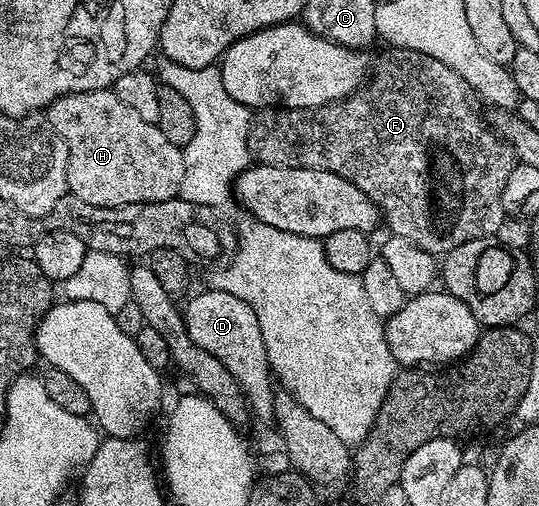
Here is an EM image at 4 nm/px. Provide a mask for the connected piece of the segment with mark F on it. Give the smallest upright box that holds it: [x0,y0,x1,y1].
[249,47,515,257]

